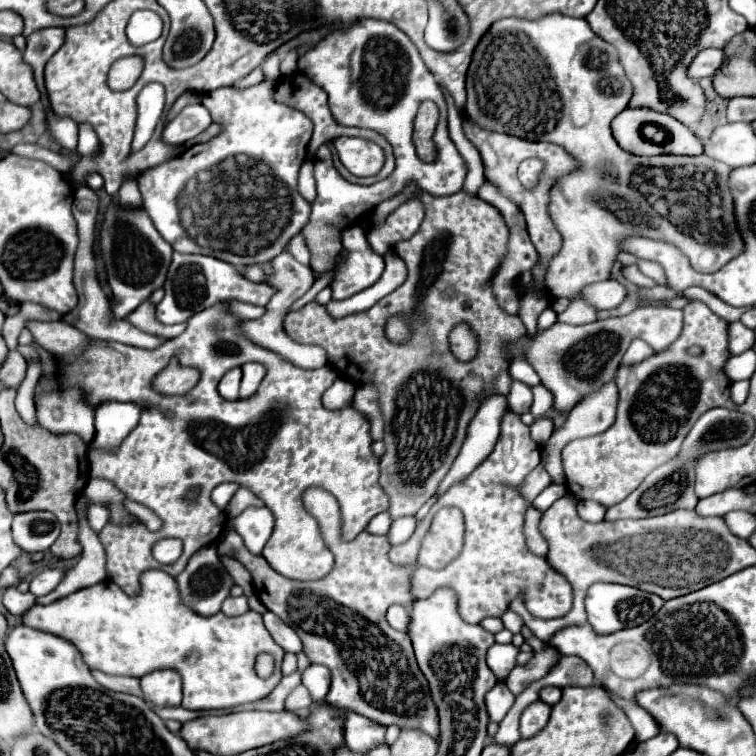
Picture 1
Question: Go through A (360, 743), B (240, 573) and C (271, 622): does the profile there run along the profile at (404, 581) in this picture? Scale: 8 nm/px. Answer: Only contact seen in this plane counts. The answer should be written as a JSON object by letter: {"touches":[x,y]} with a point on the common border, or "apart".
{"A":{"touches":[366,717]},"B":{"touches":[244,567]},"C":{"touches":[291,626]}}

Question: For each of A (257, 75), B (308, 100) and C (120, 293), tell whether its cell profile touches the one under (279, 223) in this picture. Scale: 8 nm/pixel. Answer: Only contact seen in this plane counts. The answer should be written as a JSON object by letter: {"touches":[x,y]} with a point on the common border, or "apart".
{"A":{"touches":[249,85]},"B":{"touches":[297,109]},"C":{"touches":[156,229]}}

